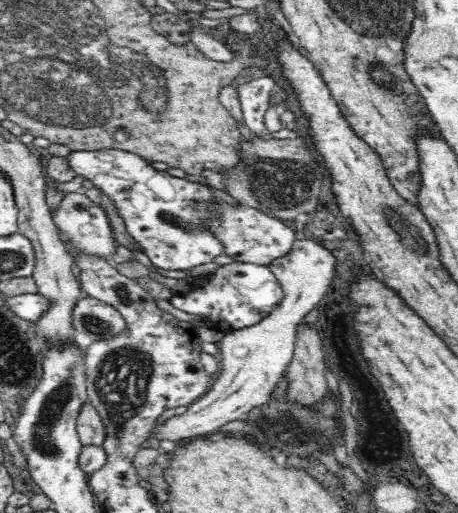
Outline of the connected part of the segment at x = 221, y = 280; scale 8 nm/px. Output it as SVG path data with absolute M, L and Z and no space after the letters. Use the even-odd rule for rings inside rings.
M235 261L220 265L207 275L193 278L190 289L186 293L172 296L169 302L176 309L200 316L205 325L227 333L257 325L277 309L282 298L281 283L268 266Z

